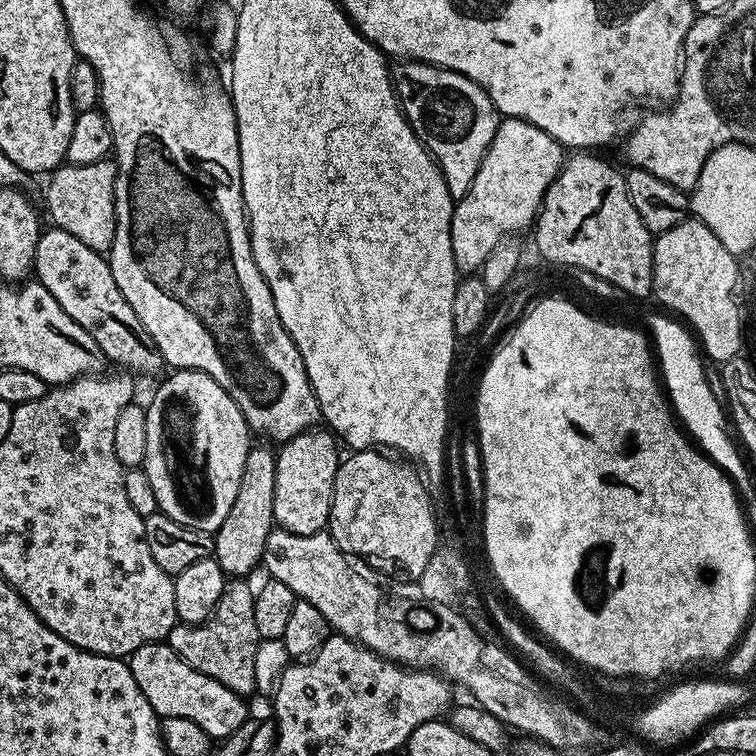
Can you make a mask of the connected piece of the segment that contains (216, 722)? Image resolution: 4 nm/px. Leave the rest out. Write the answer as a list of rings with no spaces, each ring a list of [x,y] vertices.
[[[157,642],[143,644],[127,657],[128,668],[134,674],[134,682],[138,682],[138,690],[146,694],[146,702],[161,718],[169,716],[172,720],[183,722],[189,720],[202,726],[202,730],[213,741],[219,742],[224,737],[234,734],[238,726],[250,719],[250,712],[245,697],[234,694],[222,682],[202,674],[194,666],[190,666],[171,643]]]

